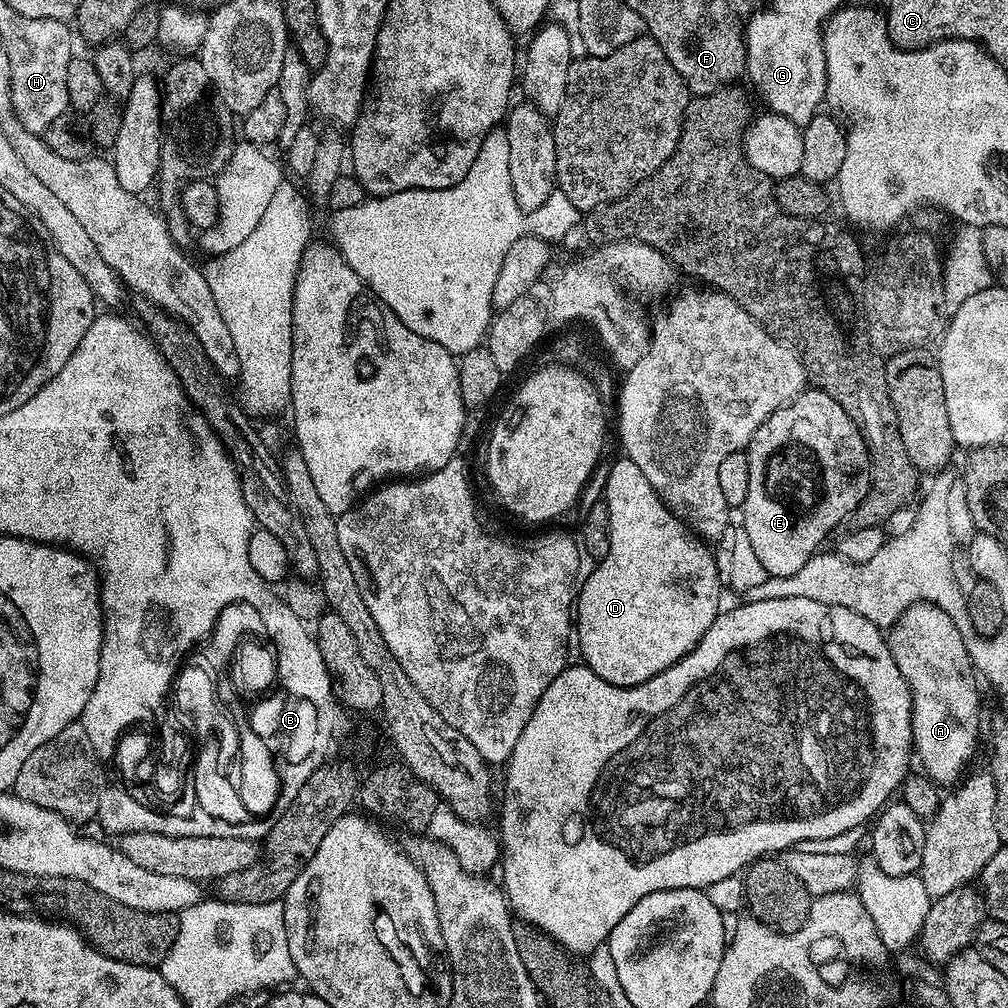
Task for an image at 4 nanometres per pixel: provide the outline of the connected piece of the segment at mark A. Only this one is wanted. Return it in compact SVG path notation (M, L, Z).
M916 605L906 610L898 622L887 629L888 649L898 662L898 670L908 683L912 695L912 747L915 759L920 759L923 775L937 786L952 786L965 775L964 767L976 750L980 738L980 692L976 689L977 673L972 667L972 659L958 634L958 626L935 605Z

